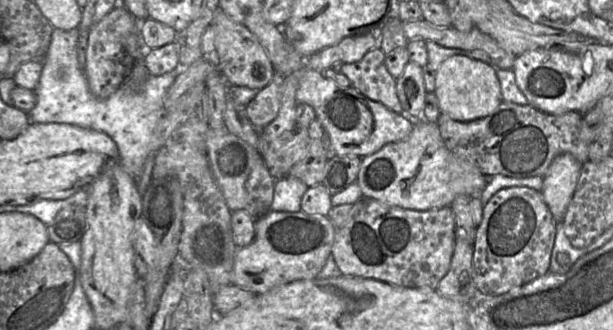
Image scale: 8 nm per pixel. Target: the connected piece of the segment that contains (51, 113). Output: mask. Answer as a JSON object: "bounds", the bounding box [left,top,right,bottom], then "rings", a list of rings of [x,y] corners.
{"bounds":[29,29,183,180],"rings":[[[54,29],[50,47],[43,58],[43,70],[34,89],[36,105],[29,111],[32,123],[64,123],[98,130],[109,135],[117,144],[117,163],[135,180],[143,170],[146,159],[152,155],[152,134],[164,115],[167,92],[183,68],[160,76],[149,75],[140,87],[127,85],[126,81],[110,97],[97,98],[89,89],[87,78],[77,56],[79,32],[77,29]]]}

